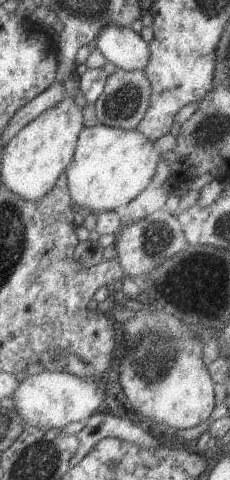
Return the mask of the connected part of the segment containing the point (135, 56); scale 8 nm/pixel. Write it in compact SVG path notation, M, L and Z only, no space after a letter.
M108 24L96 42L105 59L115 63L118 69L145 70L150 65L150 45L130 25Z

